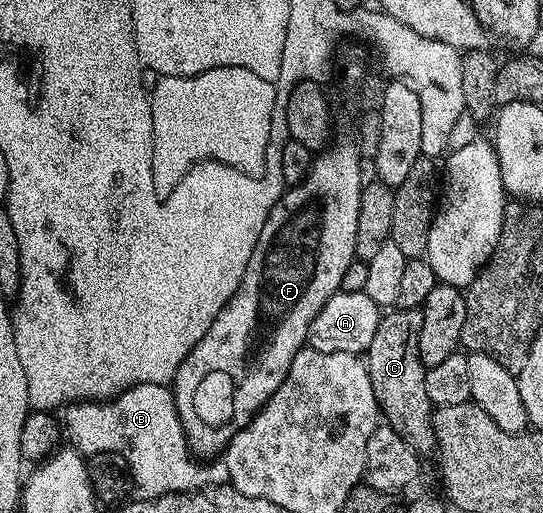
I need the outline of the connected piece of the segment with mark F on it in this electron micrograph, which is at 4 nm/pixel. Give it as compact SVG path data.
M330 142L312 160L312 168L305 178L301 180L301 183L290 186L282 194L280 201L273 206L267 221L263 225L263 233L259 233L255 253L251 253L251 261L247 261L247 269L243 273L243 281L237 287L237 291L229 298L227 305L219 313L219 317L215 317L215 321L211 325L211 329L207 329L203 341L199 341L199 345L195 345L195 349L191 349L191 353L187 353L183 365L179 365L171 384L171 390L175 397L179 421L185 430L189 449L194 455L198 457L220 456L224 452L226 445L235 437L235 433L239 433L253 420L253 416L261 410L261 406L273 396L275 389L279 389L279 385L283 385L283 381L291 369L291 361L295 361L295 353L299 353L301 348L306 346L309 326L315 319L316 314L323 309L323 305L326 305L332 295L341 290L343 273L347 270L347 265L351 265L355 258L355 228L359 226L359 197L363 186L361 155L357 152L356 145L358 146L358 144L353 143Z

